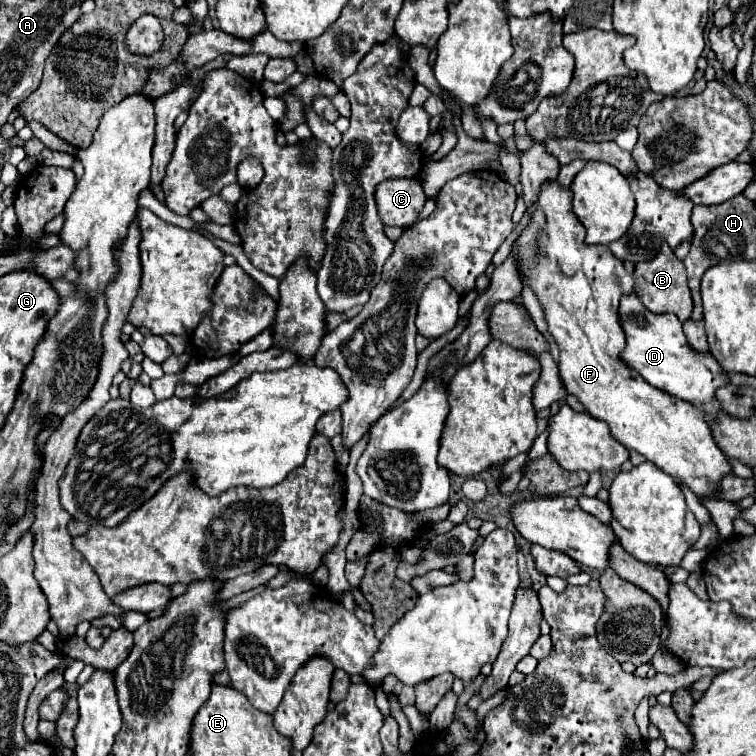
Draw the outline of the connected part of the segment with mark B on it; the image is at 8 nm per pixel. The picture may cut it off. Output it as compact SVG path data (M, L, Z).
M666 242L662 243L660 251L654 259L636 263L634 279L636 279L634 291L648 311L652 311L652 313L674 313L674 315L678 315L680 321L690 319L692 295L690 295L690 287L686 283L686 269L683 262L676 257Z

